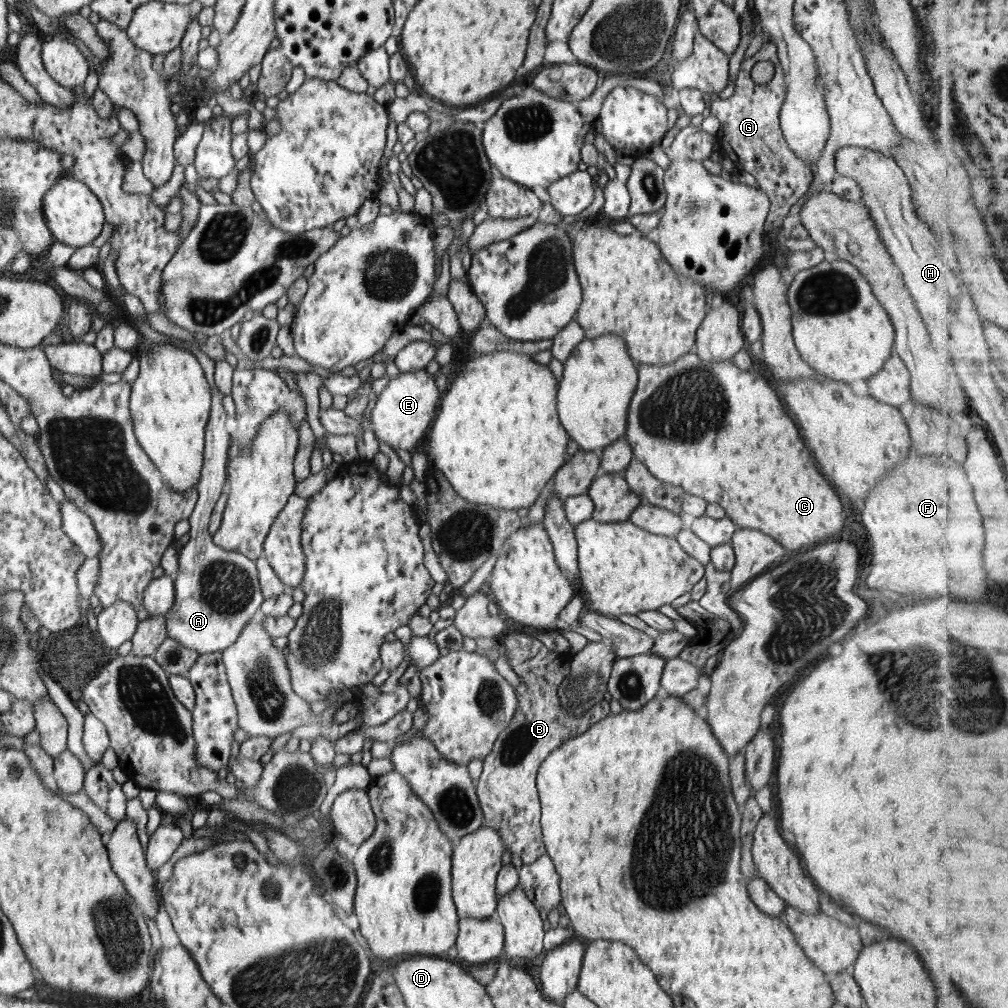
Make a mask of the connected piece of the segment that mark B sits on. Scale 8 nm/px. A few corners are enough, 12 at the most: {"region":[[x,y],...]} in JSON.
{"region":[[507,634],[518,710],[475,783],[483,826],[532,864],[547,853],[537,772],[611,714],[562,705],[575,650]]}

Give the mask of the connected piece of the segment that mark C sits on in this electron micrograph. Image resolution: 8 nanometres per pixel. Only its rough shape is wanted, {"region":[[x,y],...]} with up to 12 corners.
{"region":[[640,364],[658,480],[788,550],[844,510],[756,368]]}

